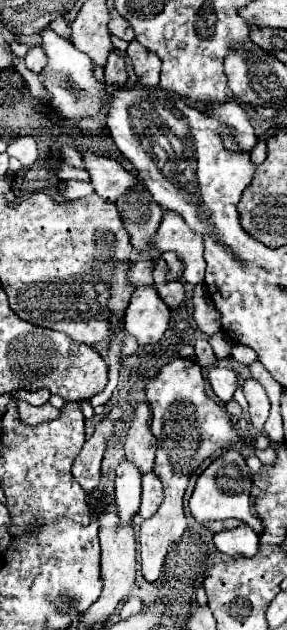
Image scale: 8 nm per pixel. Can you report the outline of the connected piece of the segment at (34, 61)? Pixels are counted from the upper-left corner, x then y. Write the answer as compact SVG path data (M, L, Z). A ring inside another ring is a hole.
M41 44L29 48L29 52L27 52L27 56L25 56L25 62L27 62L27 68L33 70L35 74L41 74L41 72L43 72L43 68L45 68L45 64L47 64L47 56L43 54Z

